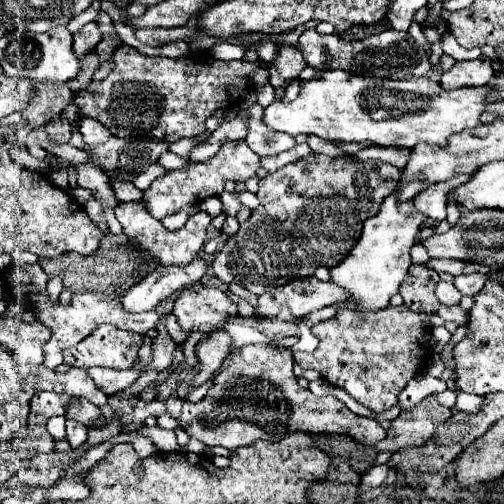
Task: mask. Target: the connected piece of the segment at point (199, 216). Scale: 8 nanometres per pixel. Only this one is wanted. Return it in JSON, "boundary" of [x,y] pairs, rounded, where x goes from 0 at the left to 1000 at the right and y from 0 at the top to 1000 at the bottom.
{"boundary":[[[246,401],[230,409],[230,433],[242,448],[246,448],[246,460],[250,468],[274,476],[274,484],[282,488],[282,496],[302,512],[302,520],[317,520],[321,528],[337,528],[337,524],[349,524],[349,528],[365,528],[373,520],[381,520],[381,512],[389,512],[389,504],[397,500],[397,492],[405,488],[405,476],[409,476],[409,456],[421,440],[421,429],[413,421],[389,421],[385,429],[373,433],[373,440],[357,452],[357,456],[345,456],[337,460],[333,452],[321,448],[317,437],[306,437],[294,417],[270,401]]]}

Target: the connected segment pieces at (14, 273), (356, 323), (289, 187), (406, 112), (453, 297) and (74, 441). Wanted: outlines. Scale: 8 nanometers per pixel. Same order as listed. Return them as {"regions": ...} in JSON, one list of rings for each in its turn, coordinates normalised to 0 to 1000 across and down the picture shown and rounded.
{"regions":[[[[60,524],[60,528],[20,528],[8,540],[8,583],[12,583],[12,599],[32,599],[40,607],[40,615],[63,615],[71,623],[71,635],[79,643],[87,643],[91,651],[99,651],[103,671],[95,675],[95,683],[87,687],[87,726],[91,730],[111,730],[115,722],[123,722],[123,698],[147,683],[155,683],[163,671],[171,671],[175,663],[183,663],[198,643],[222,643],[230,651],[242,655],[258,655],[270,663],[290,663],[294,655],[306,655],[310,643],[317,639],[317,627],[310,615],[298,619],[254,619],[242,607],[242,591],[254,579],[254,571],[262,571],[266,560],[278,560],[278,552],[270,544],[262,544],[262,552],[242,552],[230,567],[230,575],[222,583],[210,579],[159,579],[159,583],[143,583],[139,603],[119,603],[119,595],[103,595],[95,587],[91,563],[95,563],[95,544],[75,528],[75,524]]],[[[806,603],[770,607],[750,619],[671,615],[655,635],[619,647],[635,683],[623,698],[583,698],[583,714],[607,734],[623,730],[655,762],[683,770],[706,798],[742,817],[774,813],[790,782],[833,738],[837,702],[849,702],[853,647],[845,623],[817,619]]],[[[615,306],[611,313],[575,321],[528,353],[516,353],[516,377],[508,381],[516,409],[500,417],[496,433],[476,444],[476,456],[448,476],[444,492],[421,516],[421,536],[440,560],[468,560],[516,587],[536,567],[563,567],[583,552],[619,548],[631,528],[663,532],[694,504],[714,472],[722,437],[754,417],[758,397],[786,377],[790,357],[794,337],[778,325],[742,317],[714,321],[702,310],[651,313],[643,306]]],[[[639,139],[599,167],[583,202],[544,198],[524,218],[524,246],[536,258],[575,270],[623,266],[675,282],[738,282],[786,294],[821,294],[837,282],[889,290],[897,266],[952,250],[968,183],[972,171],[933,171],[889,183],[849,155],[706,155],[683,139]]],[[[873,560],[865,571],[865,587],[881,607],[905,607],[913,603],[913,591],[917,591],[917,583],[905,575],[897,560]]],[[[131,833],[131,861],[135,861],[135,877],[143,881],[143,889],[155,889],[171,877],[175,849],[159,841],[155,833]]]]}

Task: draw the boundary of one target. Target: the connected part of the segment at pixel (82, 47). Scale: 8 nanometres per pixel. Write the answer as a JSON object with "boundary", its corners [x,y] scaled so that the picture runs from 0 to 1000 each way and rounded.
{"boundary":[[[175,44],[147,67],[147,99],[151,99],[155,111],[167,111],[167,107],[183,103],[198,79],[202,79],[198,48]]]}

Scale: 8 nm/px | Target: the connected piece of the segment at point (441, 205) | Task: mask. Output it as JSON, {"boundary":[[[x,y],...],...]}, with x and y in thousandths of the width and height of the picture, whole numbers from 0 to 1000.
{"boundary":[[[909,345],[905,353],[849,369],[841,381],[833,381],[821,393],[825,417],[833,417],[837,425],[849,425],[849,433],[885,433],[889,381],[901,377],[901,369],[917,369],[921,361],[929,361],[929,353],[933,345]]]}

